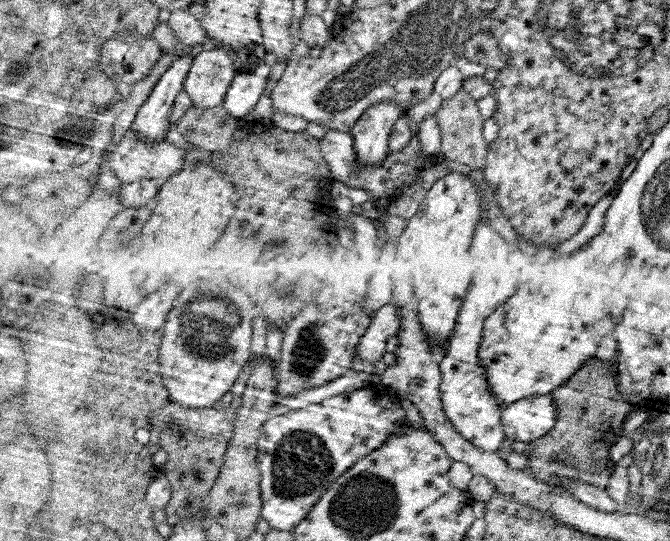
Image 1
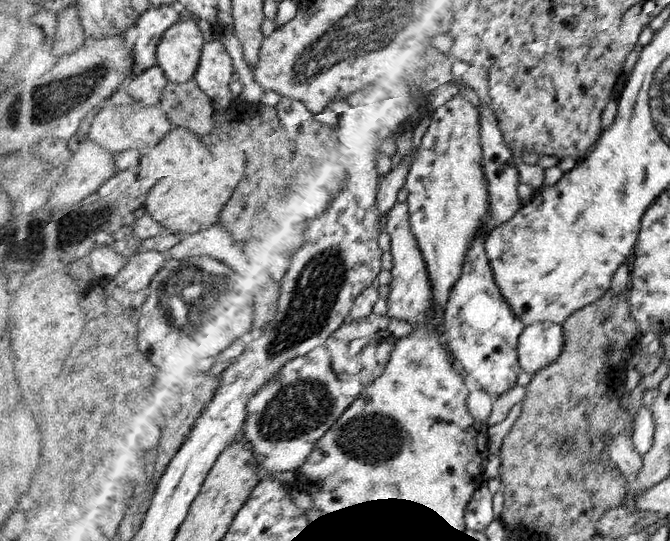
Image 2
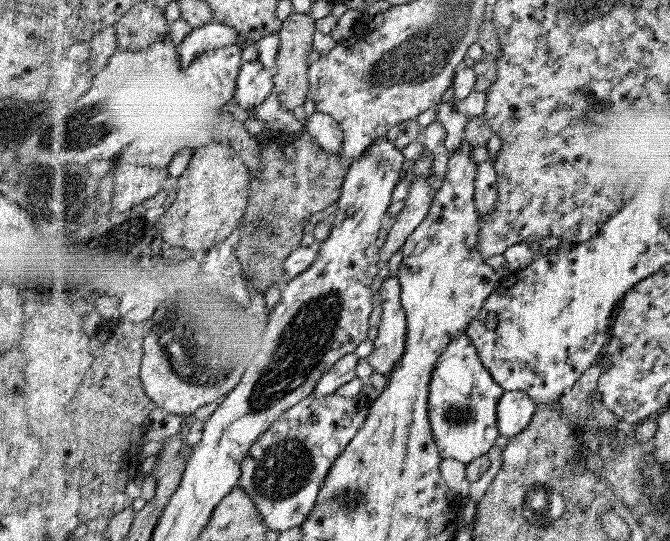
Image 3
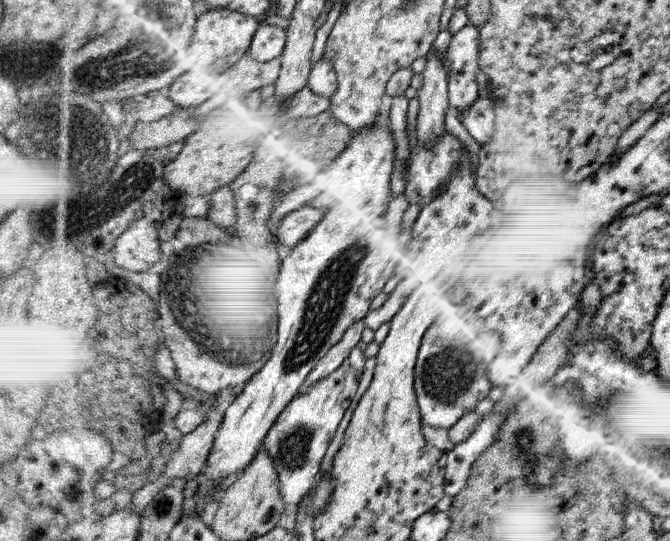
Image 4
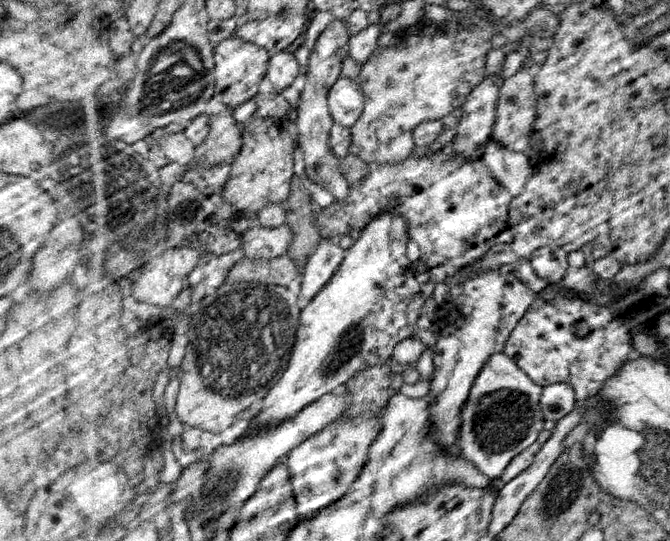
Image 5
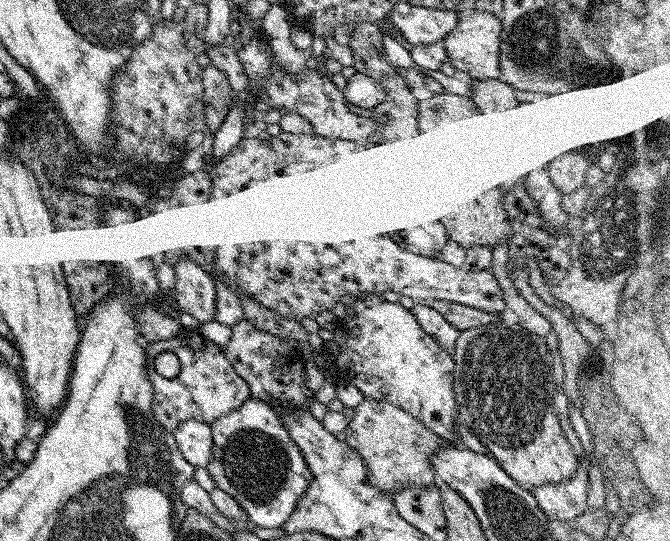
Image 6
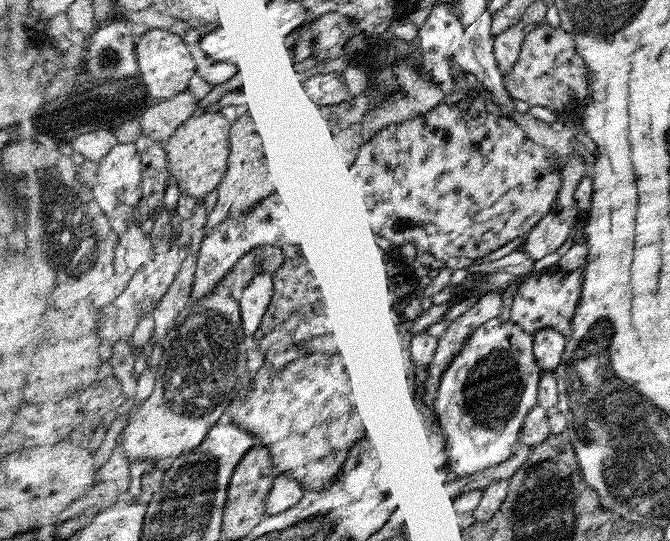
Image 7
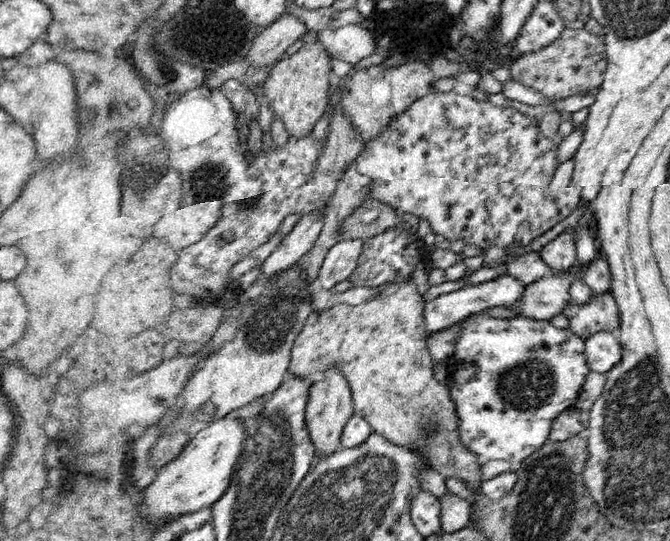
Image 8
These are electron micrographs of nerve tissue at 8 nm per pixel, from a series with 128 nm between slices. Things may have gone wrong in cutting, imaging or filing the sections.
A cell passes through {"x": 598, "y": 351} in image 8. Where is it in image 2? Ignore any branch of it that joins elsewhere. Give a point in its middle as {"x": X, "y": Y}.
{"x": 540, "y": 345}

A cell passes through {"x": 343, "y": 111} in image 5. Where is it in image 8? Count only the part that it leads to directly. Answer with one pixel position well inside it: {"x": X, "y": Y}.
{"x": 352, "y": 44}

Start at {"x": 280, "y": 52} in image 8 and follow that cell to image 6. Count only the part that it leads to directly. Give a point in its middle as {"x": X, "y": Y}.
{"x": 491, "y": 97}

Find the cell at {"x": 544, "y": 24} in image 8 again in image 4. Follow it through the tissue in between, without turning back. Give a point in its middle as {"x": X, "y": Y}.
{"x": 465, "y": 86}

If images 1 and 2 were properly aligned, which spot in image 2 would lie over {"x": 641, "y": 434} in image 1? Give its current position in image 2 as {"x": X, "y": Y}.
{"x": 658, "y": 359}

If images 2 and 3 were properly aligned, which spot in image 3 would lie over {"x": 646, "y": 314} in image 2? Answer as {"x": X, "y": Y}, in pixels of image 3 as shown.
{"x": 619, "y": 393}

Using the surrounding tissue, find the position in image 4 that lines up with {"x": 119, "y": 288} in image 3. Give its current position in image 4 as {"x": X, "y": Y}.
{"x": 120, "y": 239}

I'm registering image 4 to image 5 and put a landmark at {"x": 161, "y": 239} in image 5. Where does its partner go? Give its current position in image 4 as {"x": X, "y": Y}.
{"x": 119, "y": 203}

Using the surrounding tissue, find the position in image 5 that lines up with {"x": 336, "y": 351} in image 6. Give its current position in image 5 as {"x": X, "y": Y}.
{"x": 413, "y": 301}

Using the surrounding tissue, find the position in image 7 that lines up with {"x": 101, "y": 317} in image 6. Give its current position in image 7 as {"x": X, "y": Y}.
{"x": 651, "y": 236}

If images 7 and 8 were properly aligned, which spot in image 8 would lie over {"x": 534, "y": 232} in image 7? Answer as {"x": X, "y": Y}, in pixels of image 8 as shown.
{"x": 556, "y": 225}

